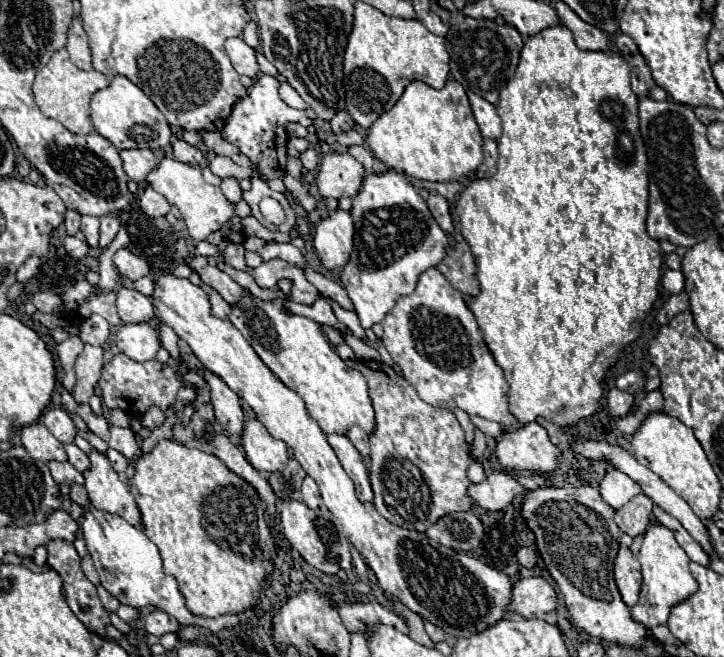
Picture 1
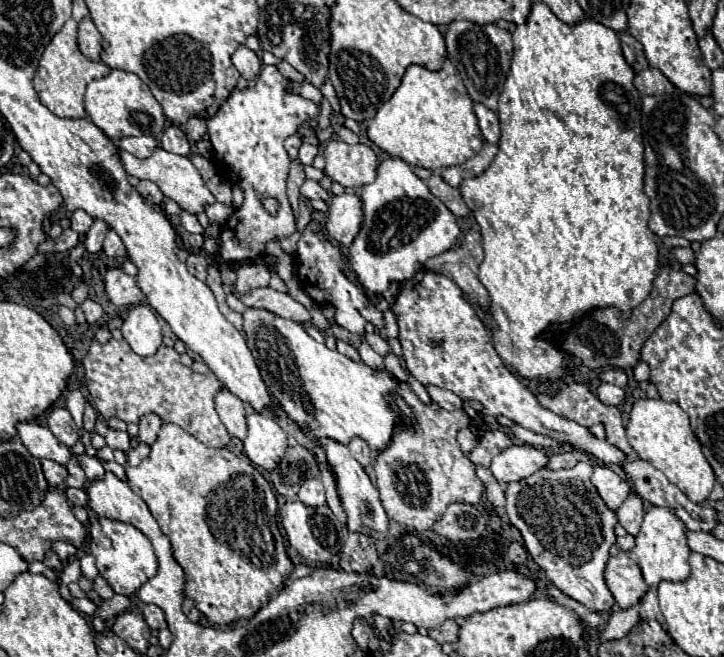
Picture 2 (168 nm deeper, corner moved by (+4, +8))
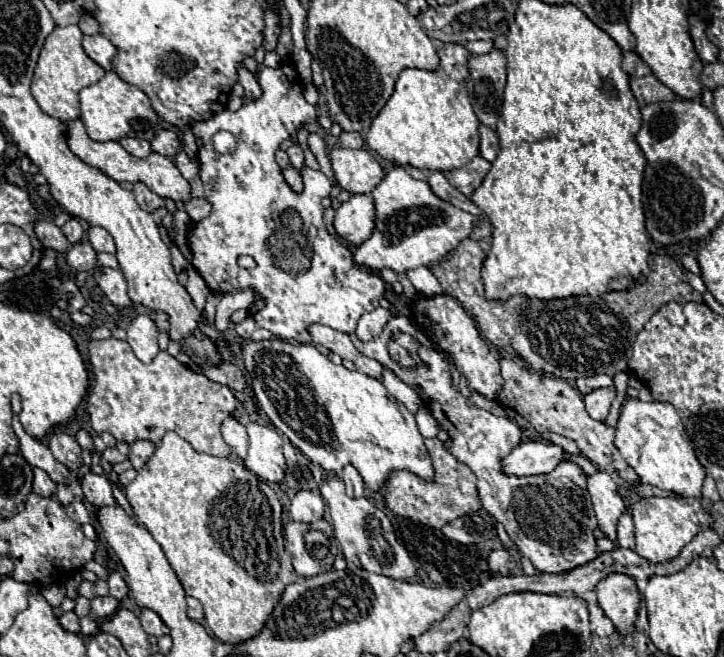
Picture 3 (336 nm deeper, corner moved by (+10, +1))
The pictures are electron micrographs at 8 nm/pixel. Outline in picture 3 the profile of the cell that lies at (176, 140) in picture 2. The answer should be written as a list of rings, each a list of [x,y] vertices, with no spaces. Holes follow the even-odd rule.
[[[160,130],[156,134],[156,138],[152,140],[152,150],[156,154],[174,158],[178,154],[178,150],[180,150],[180,140],[178,140],[178,136],[172,130]]]

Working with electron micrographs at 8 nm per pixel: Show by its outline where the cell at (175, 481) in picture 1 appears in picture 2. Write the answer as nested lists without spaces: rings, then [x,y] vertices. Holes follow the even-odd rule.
[[[162,425],[160,433],[158,433],[158,441],[150,447],[150,455],[148,455],[138,467],[126,467],[126,475],[128,475],[128,485],[130,485],[130,489],[146,501],[146,505],[148,505],[150,513],[154,515],[154,519],[158,521],[162,533],[168,535],[168,539],[170,539],[170,543],[172,543],[172,551],[174,551],[176,561],[178,561],[178,563],[182,565],[182,569],[186,571],[186,597],[194,599],[196,607],[198,607],[212,623],[216,623],[216,625],[230,625],[230,623],[240,621],[240,619],[252,619],[252,617],[256,615],[256,611],[258,611],[260,607],[264,607],[264,605],[270,601],[270,597],[272,597],[274,593],[278,593],[278,591],[284,587],[288,575],[294,571],[294,563],[292,563],[292,559],[290,559],[288,553],[286,553],[284,537],[282,537],[280,527],[278,527],[278,505],[276,505],[276,495],[274,495],[274,491],[270,493],[270,491],[264,489],[266,483],[262,483],[262,491],[256,487],[256,477],[258,477],[260,473],[258,473],[258,469],[256,469],[250,461],[240,459],[238,455],[230,453],[228,449],[212,449],[212,447],[206,447],[206,445],[200,443],[194,435],[186,433],[186,431],[184,431],[182,427],[178,427],[178,425]]]

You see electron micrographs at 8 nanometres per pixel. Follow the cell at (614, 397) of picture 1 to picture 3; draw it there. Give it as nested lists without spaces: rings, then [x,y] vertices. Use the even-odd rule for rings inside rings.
[[[596,388],[584,396],[586,410],[590,410],[594,414],[594,418],[600,418],[600,420],[604,420],[608,416],[608,408],[610,408],[612,400],[614,400],[614,388]],[[600,404],[604,406],[604,410],[598,408]]]

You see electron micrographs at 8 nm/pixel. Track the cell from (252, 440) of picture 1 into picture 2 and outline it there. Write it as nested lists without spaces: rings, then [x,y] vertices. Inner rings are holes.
[[[252,413],[246,419],[248,437],[244,439],[244,451],[254,465],[272,471],[286,455],[288,435],[272,417],[264,413]]]

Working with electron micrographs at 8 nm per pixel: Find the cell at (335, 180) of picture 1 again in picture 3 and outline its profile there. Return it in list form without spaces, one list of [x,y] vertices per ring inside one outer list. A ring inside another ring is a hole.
[[[332,148],[330,164],[340,188],[350,194],[368,194],[382,180],[384,170],[368,150]]]

